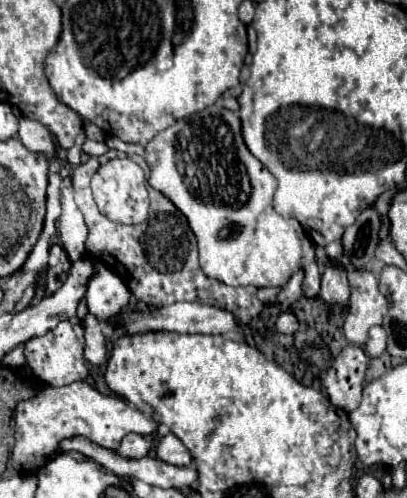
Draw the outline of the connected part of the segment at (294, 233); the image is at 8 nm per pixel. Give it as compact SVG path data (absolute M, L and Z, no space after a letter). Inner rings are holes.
M212 106L212 108L206 108L202 112L196 112L194 116L186 118L186 120L178 120L176 124L172 124L170 128L162 130L154 140L150 140L144 148L144 156L146 156L146 162L150 166L150 186L158 192L162 192L188 220L192 232L196 234L196 240L198 240L198 250L200 250L200 268L206 276L210 278L216 278L228 286L256 286L256 288L264 288L264 286L284 286L290 276L294 272L300 270L300 262L302 262L302 242L300 242L300 230L302 226L298 224L298 220L294 218L282 218L274 212L272 208L272 194L276 190L276 178L260 164L258 158L254 158L250 154L250 150L246 148L244 140L242 140L242 130L240 130L240 118L236 112L228 110L228 108L222 108L222 106Z

